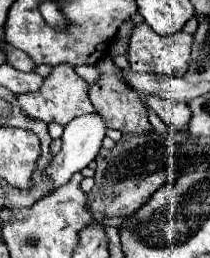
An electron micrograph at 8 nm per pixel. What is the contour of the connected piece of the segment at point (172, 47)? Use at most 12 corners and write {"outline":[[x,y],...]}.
{"outline":[[132,29],[130,69],[182,77],[192,35]]}

